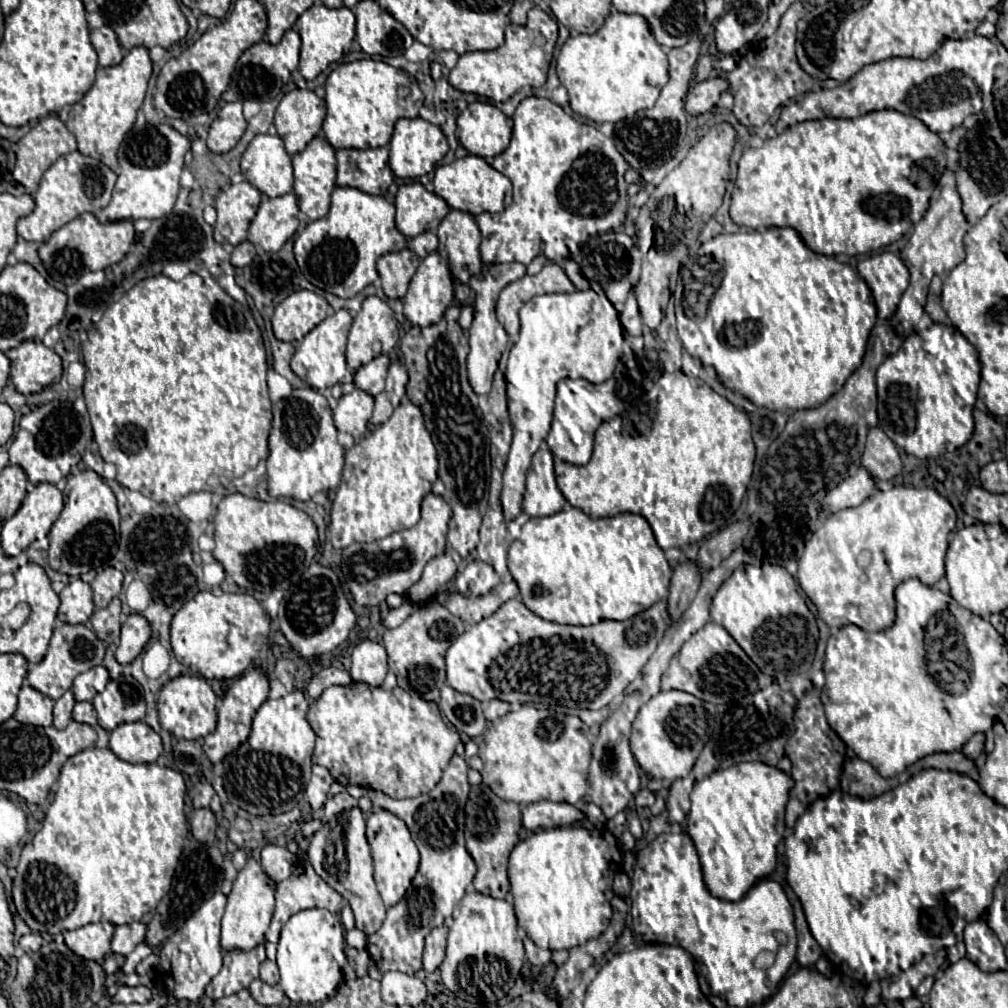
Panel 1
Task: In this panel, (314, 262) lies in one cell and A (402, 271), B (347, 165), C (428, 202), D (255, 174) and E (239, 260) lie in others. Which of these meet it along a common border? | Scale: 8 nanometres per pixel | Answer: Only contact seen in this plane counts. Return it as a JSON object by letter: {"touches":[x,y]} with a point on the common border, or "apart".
{"A":{"touches":[382,256]},"B":{"touches":[358,189]},"C":{"touches":[396,224]},"D":"apart","E":"apart"}

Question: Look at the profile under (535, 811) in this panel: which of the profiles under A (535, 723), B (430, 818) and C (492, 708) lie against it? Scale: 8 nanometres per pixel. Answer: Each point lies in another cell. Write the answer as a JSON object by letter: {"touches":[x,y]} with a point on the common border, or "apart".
{"A":{"touches":[552,801]},"B":"apart","C":"apart"}

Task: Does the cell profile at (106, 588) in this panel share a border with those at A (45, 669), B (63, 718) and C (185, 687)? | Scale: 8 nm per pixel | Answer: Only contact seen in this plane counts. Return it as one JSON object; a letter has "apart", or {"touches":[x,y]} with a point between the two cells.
{"A":"apart","B":"apart","C":"apart"}

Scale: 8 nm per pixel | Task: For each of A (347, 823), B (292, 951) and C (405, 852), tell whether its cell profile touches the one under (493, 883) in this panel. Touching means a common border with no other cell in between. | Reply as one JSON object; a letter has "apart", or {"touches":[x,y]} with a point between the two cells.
{"A":"apart","B":"apart","C":"apart"}

